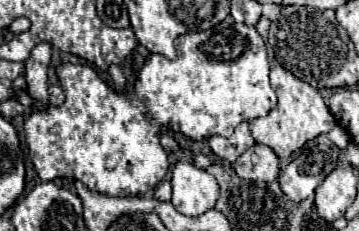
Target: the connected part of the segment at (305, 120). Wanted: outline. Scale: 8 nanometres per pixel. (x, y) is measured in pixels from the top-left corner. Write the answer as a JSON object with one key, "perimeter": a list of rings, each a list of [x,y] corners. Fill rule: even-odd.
{"perimeter":[[[272,67],[270,83],[278,95],[278,103],[274,111],[268,113],[268,117],[250,121],[250,133],[256,143],[268,145],[278,157],[290,157],[306,141],[318,137],[320,133],[328,133],[336,125],[336,121],[334,121],[330,109],[326,107],[322,95],[318,93],[318,89],[296,79],[290,71],[286,71],[282,67]]]}

